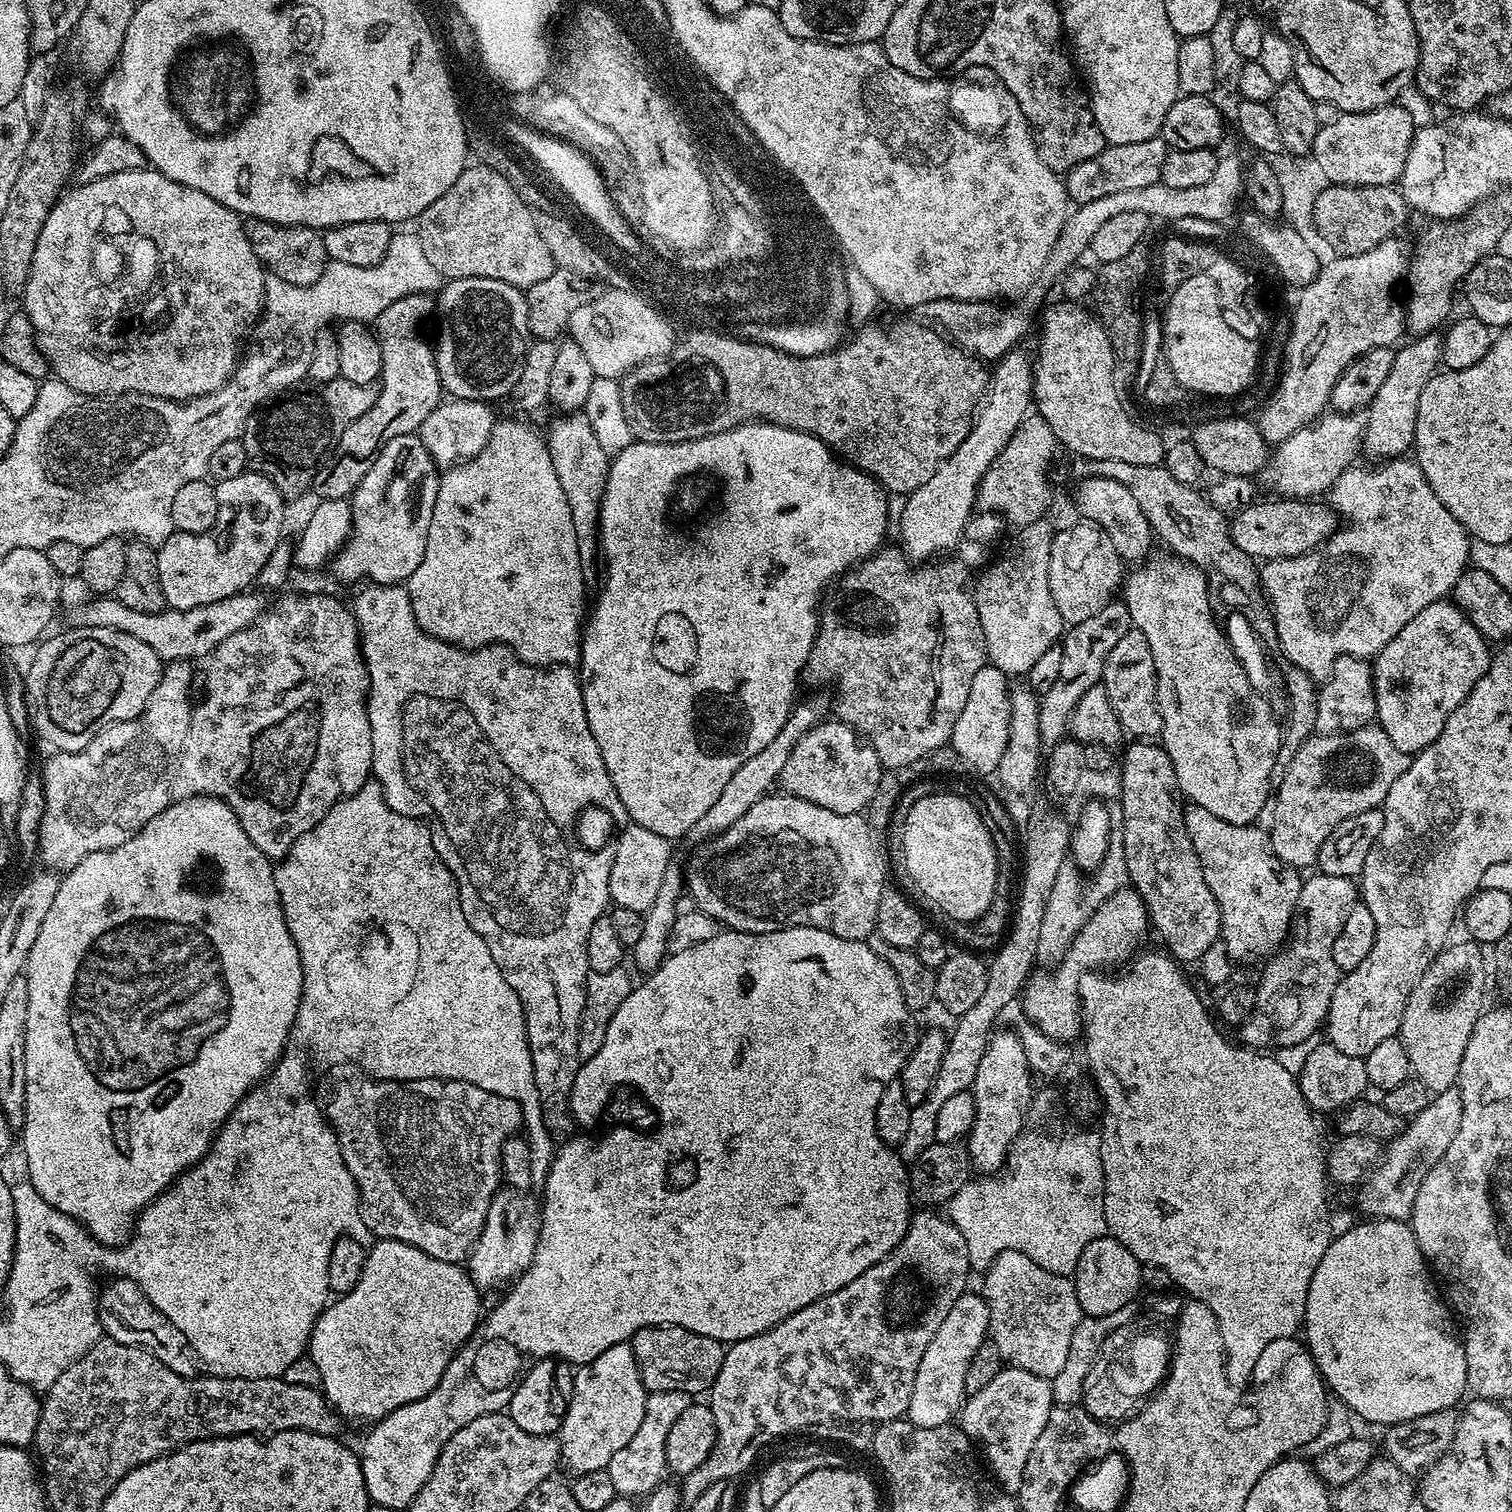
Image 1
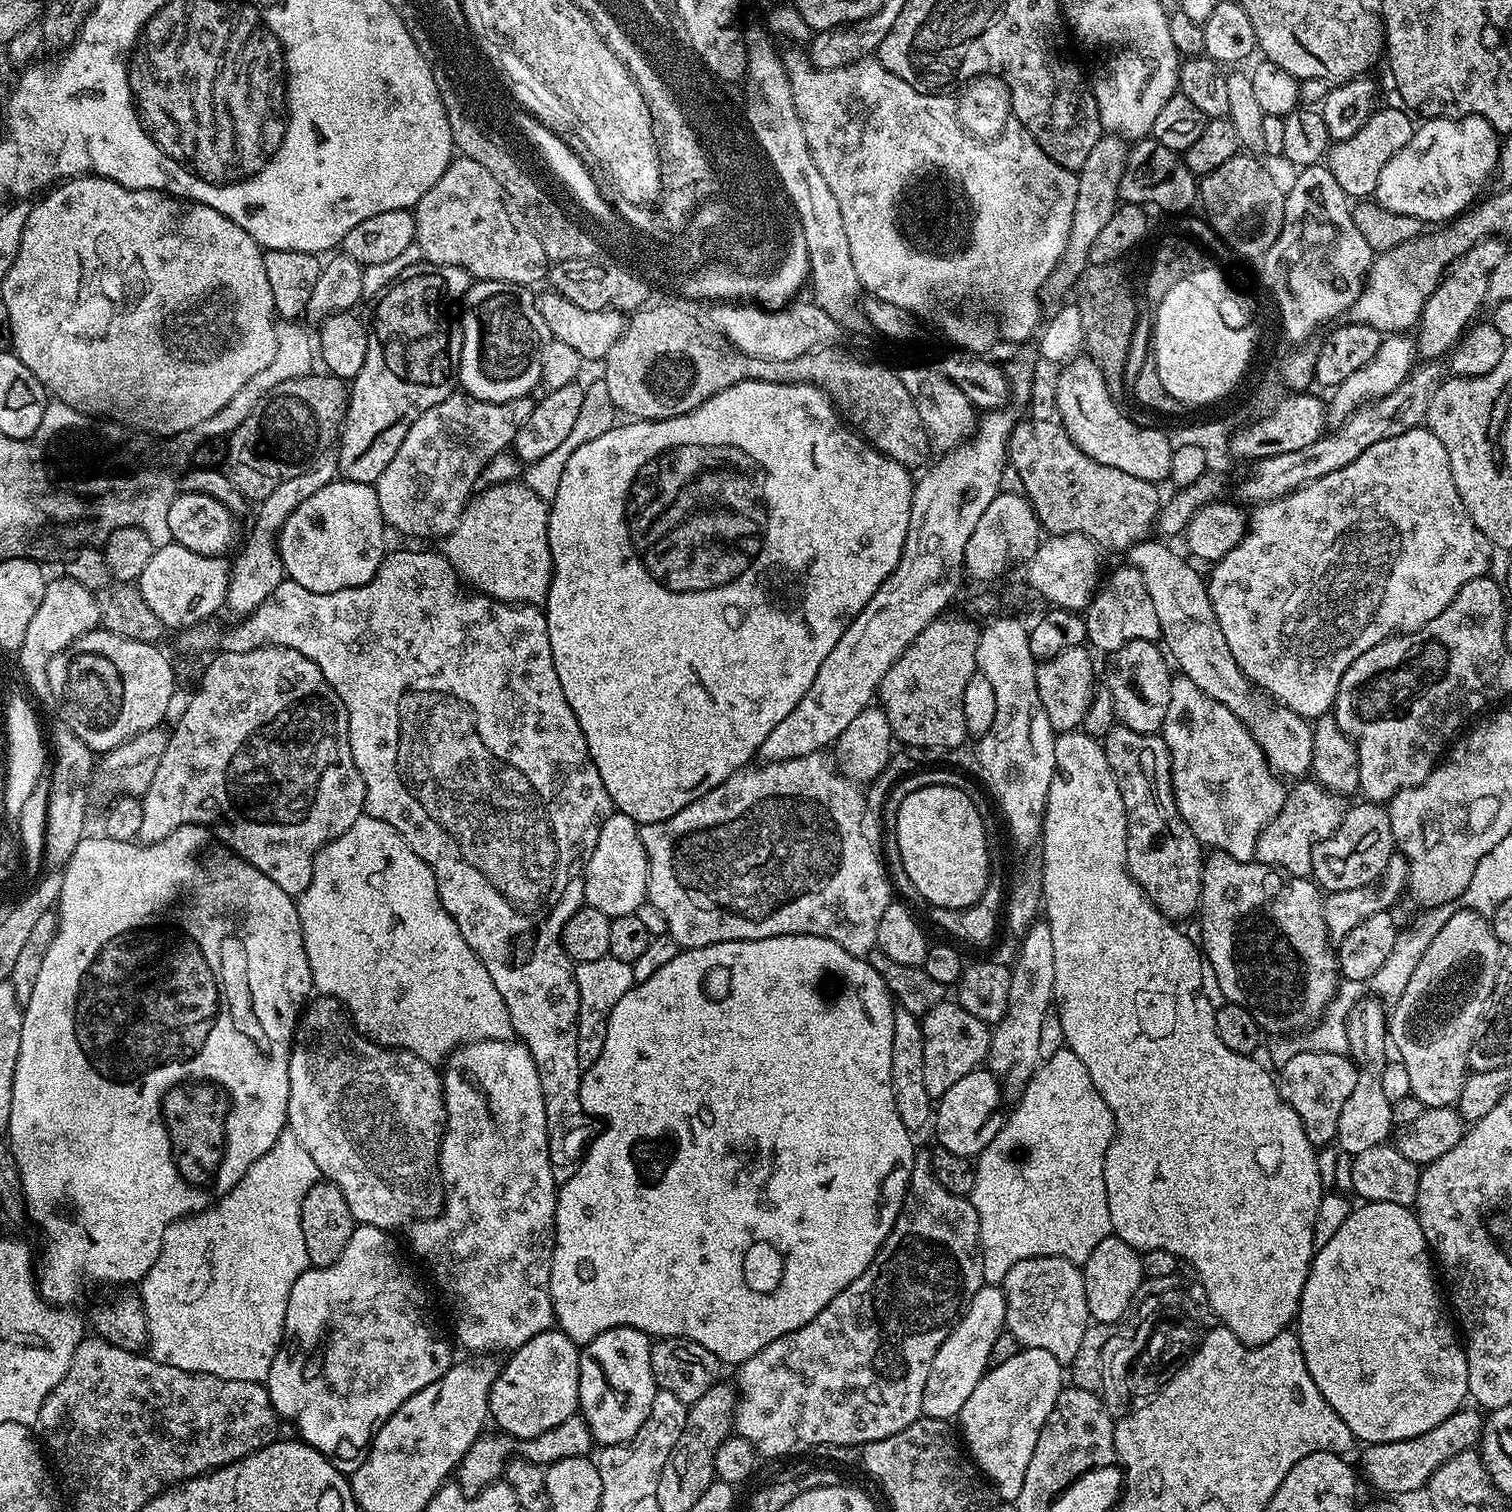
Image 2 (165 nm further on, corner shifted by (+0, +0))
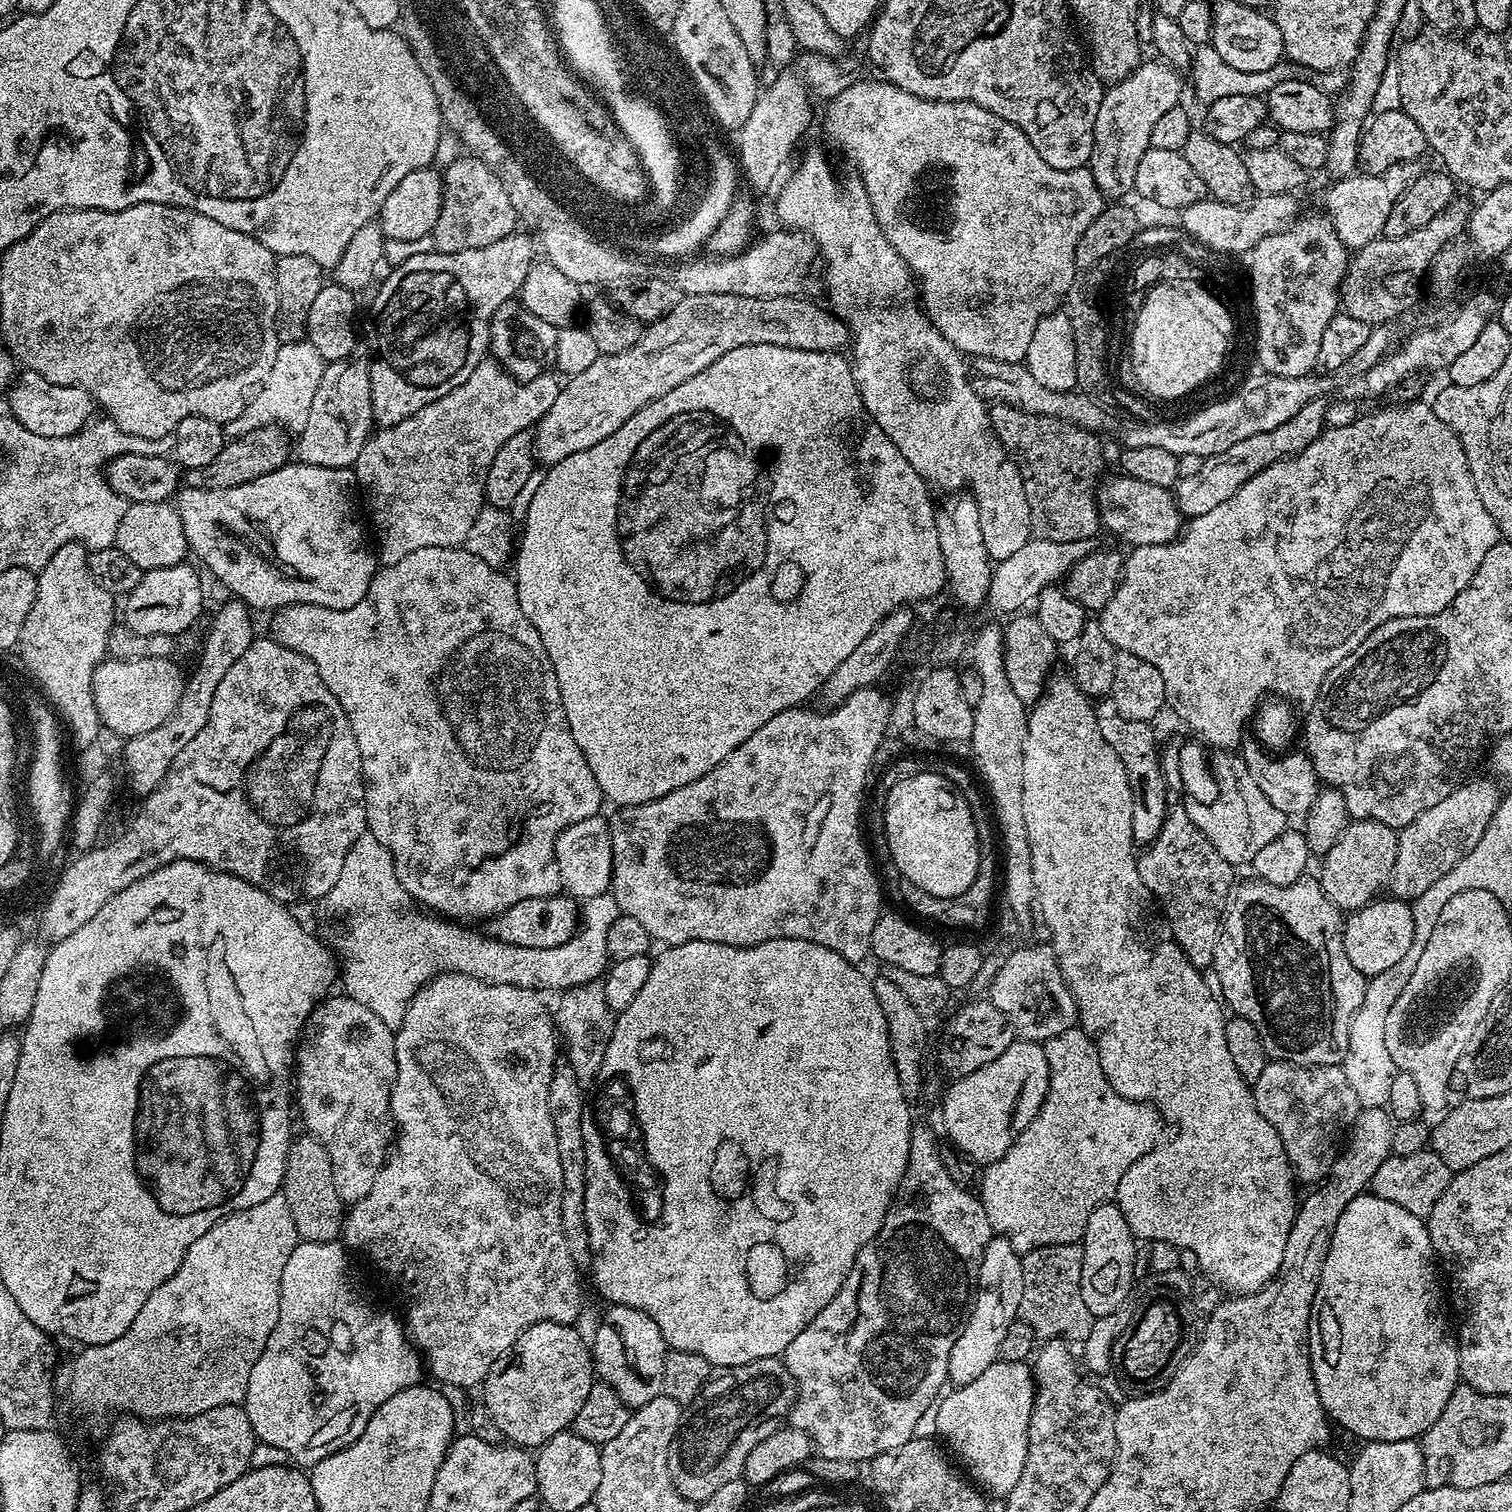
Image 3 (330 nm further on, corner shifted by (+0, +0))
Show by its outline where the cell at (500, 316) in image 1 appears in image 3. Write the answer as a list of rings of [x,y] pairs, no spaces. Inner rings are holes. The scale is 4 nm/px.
[[[513,298],[498,306],[494,318],[488,325],[491,355],[496,363],[503,366],[516,380],[536,378],[555,365],[557,329],[550,326],[550,322],[542,322],[538,314],[530,314],[530,310],[525,308],[519,299]]]

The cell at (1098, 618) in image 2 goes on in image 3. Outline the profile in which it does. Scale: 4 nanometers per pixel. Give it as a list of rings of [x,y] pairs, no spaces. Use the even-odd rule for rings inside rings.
[[[1431,403],[1384,408],[1373,416],[1361,415],[1350,426],[1325,427],[1317,440],[1306,446],[1299,455],[1266,466],[1226,502],[1201,517],[1189,519],[1180,535],[1170,543],[1133,547],[1129,551],[1132,553],[1127,553],[1123,561],[1119,586],[1098,612],[1098,622],[1102,626],[1102,634],[1110,638],[1114,647],[1148,660],[1154,670],[1162,674],[1162,686],[1166,686],[1164,698],[1170,712],[1172,708],[1173,714],[1182,723],[1189,724],[1205,745],[1213,744],[1216,750],[1232,750],[1245,735],[1243,732],[1246,732],[1246,725],[1251,721],[1254,702],[1260,700],[1260,688],[1287,694],[1301,706],[1310,706],[1318,698],[1322,682],[1326,682],[1326,674],[1330,674],[1342,658],[1350,658],[1350,654],[1354,654],[1354,650],[1358,650],[1358,646],[1362,646],[1362,642],[1366,642],[1378,626],[1394,618],[1429,616],[1438,614],[1438,610],[1446,610],[1446,606],[1450,606],[1450,602],[1454,602],[1454,598],[1470,586],[1470,578],[1478,574],[1478,566],[1482,566],[1482,558],[1486,558],[1490,546],[1501,543],[1501,540],[1500,528],[1494,518],[1490,518],[1490,510],[1482,506],[1482,498],[1478,498],[1462,442],[1454,430],[1438,418]]]

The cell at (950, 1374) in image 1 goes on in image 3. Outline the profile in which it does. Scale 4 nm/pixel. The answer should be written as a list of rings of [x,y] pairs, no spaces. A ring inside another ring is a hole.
[[[999,1234],[993,1235],[992,1240],[986,1246],[982,1262],[978,1266],[978,1274],[974,1285],[974,1295],[970,1301],[970,1307],[966,1313],[966,1319],[960,1329],[958,1338],[954,1342],[954,1350],[950,1350],[950,1362],[947,1364],[949,1381],[956,1386],[974,1382],[975,1378],[1000,1359],[1000,1347],[1002,1338],[1010,1324],[1017,1320],[1020,1314],[1022,1302],[1022,1266],[1021,1253],[1010,1246],[1006,1237]]]

